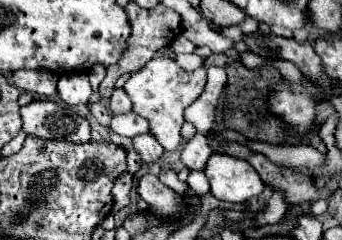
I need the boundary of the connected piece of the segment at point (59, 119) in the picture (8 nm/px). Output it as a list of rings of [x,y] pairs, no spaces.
[[[36,99],[20,109],[22,129],[26,135],[48,141],[90,141],[90,125],[74,109],[68,109],[56,101]]]

